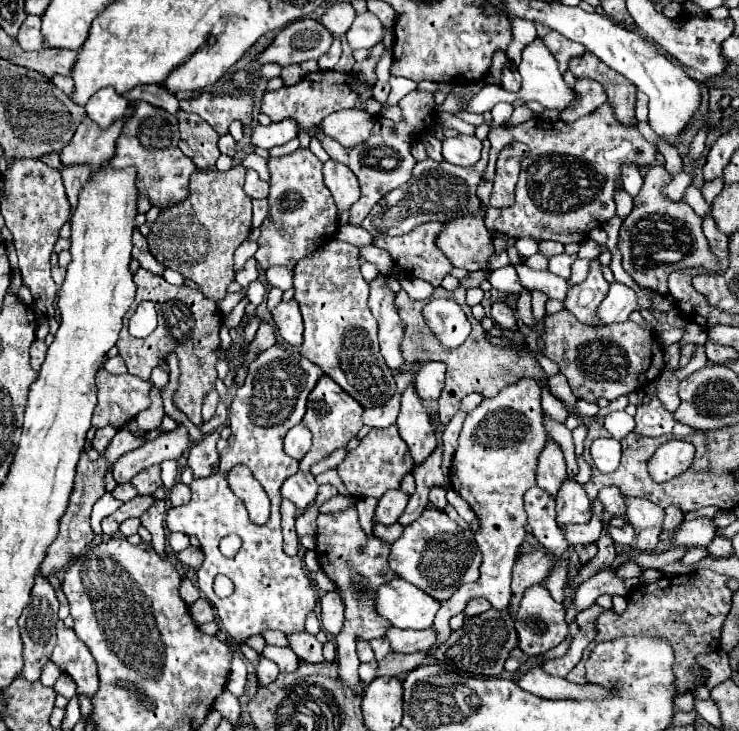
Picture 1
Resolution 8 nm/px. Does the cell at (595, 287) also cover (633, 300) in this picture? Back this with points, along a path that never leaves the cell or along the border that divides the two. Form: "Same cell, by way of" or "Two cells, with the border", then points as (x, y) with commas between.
Two cells, with the border (600, 325), (600, 321), (598, 318), (599, 305), (607, 298), (610, 285)

